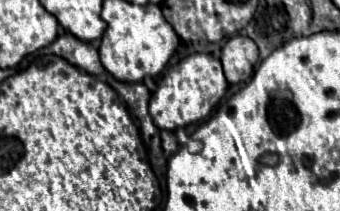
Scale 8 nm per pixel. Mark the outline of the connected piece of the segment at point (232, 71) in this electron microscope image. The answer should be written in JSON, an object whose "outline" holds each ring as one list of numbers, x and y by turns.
{"outline":[[232,36,224,44,220,60,230,84,246,82,254,72,254,64,258,62,258,46,252,38]]}

